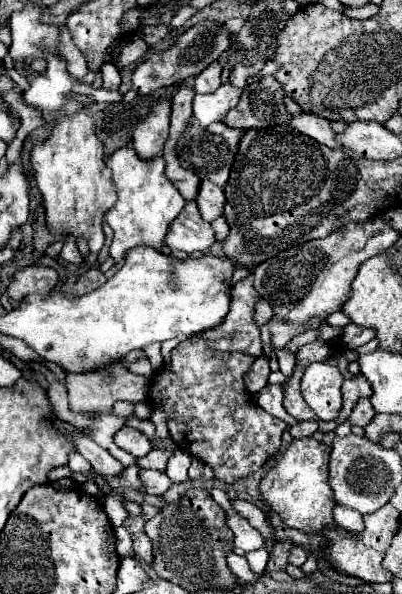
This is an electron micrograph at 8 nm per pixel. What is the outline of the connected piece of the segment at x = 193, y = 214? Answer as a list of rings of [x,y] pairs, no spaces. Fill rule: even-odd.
[[[186,202],[182,212],[170,224],[166,244],[172,250],[192,254],[192,252],[208,252],[214,242],[216,242],[214,230],[208,222],[202,220],[198,206],[194,202]]]

